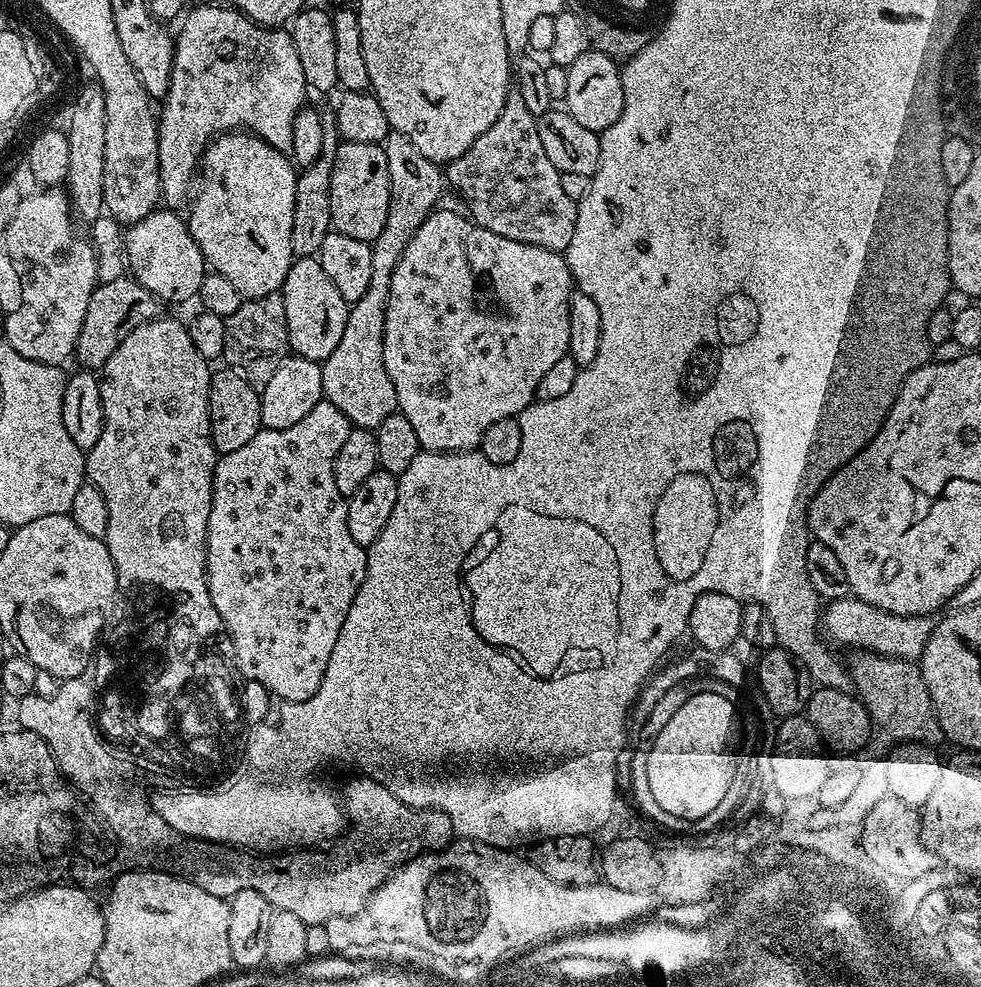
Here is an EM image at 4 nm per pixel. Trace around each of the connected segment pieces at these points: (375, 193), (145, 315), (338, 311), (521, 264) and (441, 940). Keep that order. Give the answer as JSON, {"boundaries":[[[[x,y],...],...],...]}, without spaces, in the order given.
{"boundaries":[[[[343,141],[336,150],[334,170],[330,174],[332,228],[350,238],[371,242],[378,238],[378,234],[382,234],[382,226],[386,226],[386,210],[390,210],[390,169],[386,166],[383,147],[370,142]]],[[[123,274],[117,280],[97,283],[96,289],[90,294],[90,306],[86,306],[86,318],[82,318],[82,330],[78,334],[78,342],[74,360],[84,370],[103,369],[105,362],[122,346],[129,334],[138,330],[146,322],[157,319],[161,315],[161,301],[154,293],[146,290],[131,275]]],[[[311,256],[293,259],[284,279],[282,295],[286,306],[289,349],[307,360],[323,362],[330,358],[330,354],[334,354],[334,346],[338,346],[342,338],[342,330],[346,330],[350,306],[342,294],[338,294],[334,282],[330,282],[326,270],[322,270],[319,259]]],[[[443,208],[430,213],[426,222],[418,226],[418,234],[410,238],[406,250],[402,250],[402,258],[398,258],[398,266],[394,266],[394,274],[390,278],[390,298],[384,311],[384,361],[386,374],[390,374],[390,382],[394,382],[396,407],[406,422],[410,422],[414,434],[418,434],[421,449],[426,452],[471,452],[479,449],[482,434],[486,434],[493,422],[502,422],[502,418],[511,416],[519,417],[520,412],[536,400],[538,382],[549,373],[554,362],[568,355],[570,298],[574,281],[568,261],[561,253],[542,250],[542,246],[530,246],[526,242],[514,242],[514,238],[502,238],[502,234],[494,234],[494,230],[484,228],[467,215],[459,216]]],[[[463,838],[455,841],[449,848],[444,848],[441,852],[428,852],[425,856],[416,856],[405,859],[403,863],[395,869],[396,872],[387,877],[384,883],[376,888],[376,892],[368,900],[368,904],[358,914],[353,916],[343,916],[342,918],[330,918],[328,923],[323,925],[324,940],[329,944],[331,951],[339,956],[345,956],[348,959],[364,960],[364,952],[376,952],[376,936],[380,940],[404,940],[404,944],[416,944],[416,948],[428,948],[432,956],[448,956],[448,960],[496,960],[496,956],[504,956],[505,953],[511,952],[519,957],[521,952],[529,951],[533,948],[539,948],[542,944],[549,944],[551,940],[557,940],[563,936],[570,936],[577,933],[590,933],[599,929],[619,929],[629,922],[636,922],[643,912],[648,912],[654,904],[653,897],[644,895],[641,892],[631,892],[630,890],[614,890],[614,886],[597,882],[590,886],[562,886],[558,882],[550,882],[542,870],[538,870],[531,859],[515,856],[515,851],[505,850],[503,847],[495,848],[489,844],[483,844],[477,840],[465,840]]]]}

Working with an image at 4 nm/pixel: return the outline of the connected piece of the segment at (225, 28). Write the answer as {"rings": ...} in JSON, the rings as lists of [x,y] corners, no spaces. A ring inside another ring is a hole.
{"rings":[[[224,4],[189,7],[186,15],[179,21],[180,33],[177,31],[174,36],[168,93],[162,97],[164,109],[159,109],[158,112],[156,134],[160,199],[172,210],[185,207],[190,196],[190,185],[198,172],[200,157],[204,155],[210,141],[223,133],[233,130],[250,132],[279,152],[291,153],[294,118],[298,110],[305,107],[304,95],[309,95],[310,92],[302,74],[302,62],[298,62],[298,50],[294,50],[291,31],[280,26],[256,24],[250,17],[243,16],[237,8]]]}

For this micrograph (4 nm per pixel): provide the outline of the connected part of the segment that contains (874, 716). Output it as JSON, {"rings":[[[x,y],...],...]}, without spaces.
{"rings":[[[863,650],[855,653],[852,664],[847,665],[849,675],[852,676],[852,687],[855,695],[864,703],[873,725],[880,728],[889,736],[892,742],[911,742],[925,746],[935,745],[935,740],[941,739],[940,724],[936,720],[936,712],[932,709],[930,690],[926,690],[926,682],[920,673],[919,663],[910,660],[900,660],[896,656],[880,656],[877,652],[865,652]]]}

